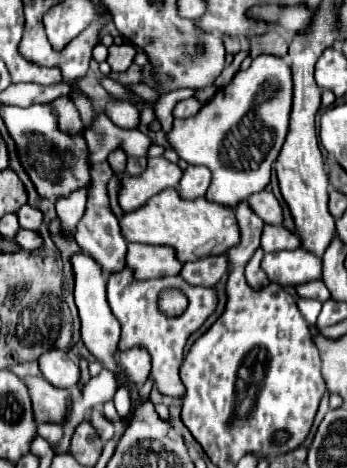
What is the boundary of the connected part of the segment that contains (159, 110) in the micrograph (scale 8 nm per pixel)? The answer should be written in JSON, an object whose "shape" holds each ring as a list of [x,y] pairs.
{"shape":[[[177,88],[177,90],[171,90],[171,92],[163,94],[163,98],[155,104],[155,116],[161,120],[163,132],[169,132],[171,126],[173,126],[171,112],[173,112],[173,106],[177,104],[175,96],[193,96],[193,94],[195,94],[195,90],[191,90],[191,88]]]}

